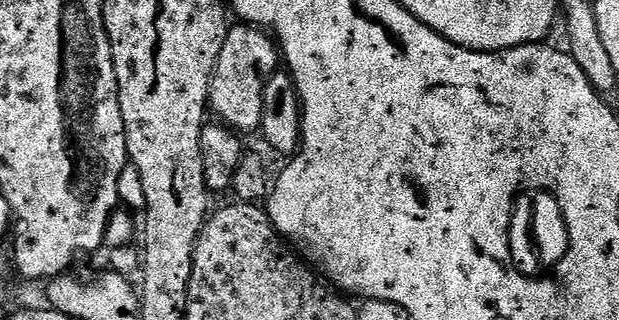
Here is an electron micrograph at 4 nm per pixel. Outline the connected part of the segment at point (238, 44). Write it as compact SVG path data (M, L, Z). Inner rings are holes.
M237 23L230 28L227 39L223 39L223 51L219 51L217 66L213 72L213 78L209 81L209 109L218 122L228 125L238 134L246 135L252 131L260 130L262 111L265 109L265 83L278 72L279 46L268 32L256 27L250 27L244 23Z

